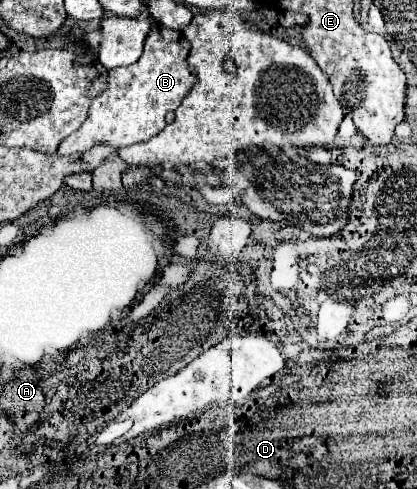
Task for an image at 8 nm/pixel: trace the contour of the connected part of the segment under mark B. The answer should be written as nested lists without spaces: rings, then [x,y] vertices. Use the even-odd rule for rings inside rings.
[[[154,25],[144,41],[142,57],[128,67],[116,67],[110,73],[108,91],[98,95],[88,111],[88,119],[78,131],[68,135],[54,155],[72,155],[90,149],[96,143],[108,143],[114,147],[128,147],[148,141],[164,129],[164,115],[174,111],[196,81],[196,75],[186,65],[190,43],[180,31],[164,25]]]

